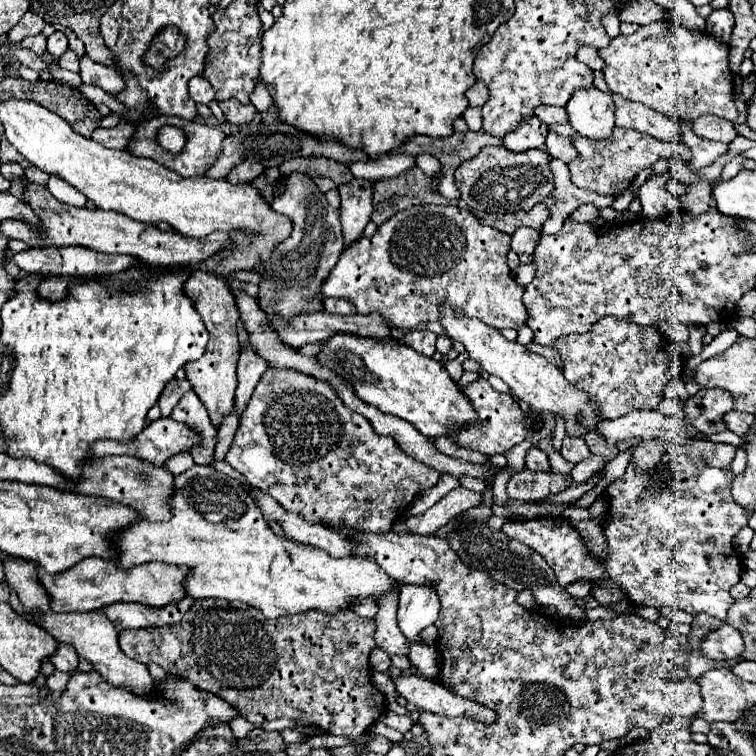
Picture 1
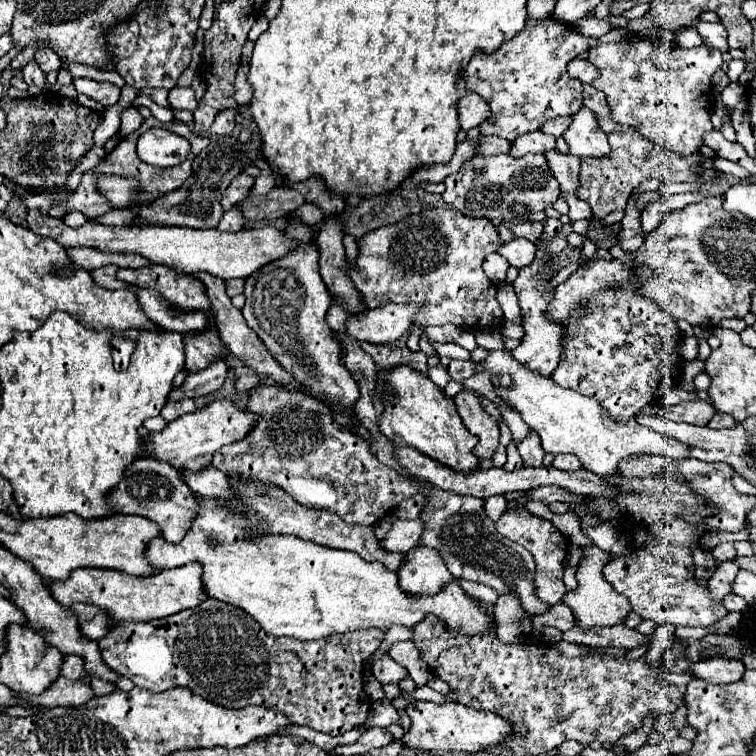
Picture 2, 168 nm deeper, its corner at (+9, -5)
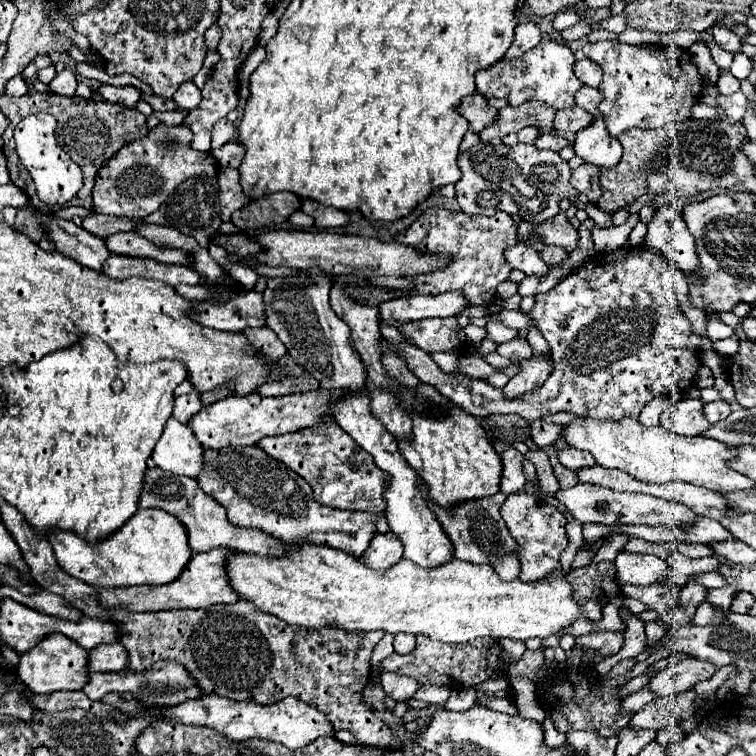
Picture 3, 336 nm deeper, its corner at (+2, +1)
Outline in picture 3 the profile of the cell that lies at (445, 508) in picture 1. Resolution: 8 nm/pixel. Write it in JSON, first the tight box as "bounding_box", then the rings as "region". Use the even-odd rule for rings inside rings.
{"bounding_box":[361,532,403,570],"region":[[[387,532],[387,534],[377,534],[371,540],[361,560],[375,570],[385,570],[393,566],[397,560],[401,560],[401,556],[403,556],[403,542],[393,532]]]}

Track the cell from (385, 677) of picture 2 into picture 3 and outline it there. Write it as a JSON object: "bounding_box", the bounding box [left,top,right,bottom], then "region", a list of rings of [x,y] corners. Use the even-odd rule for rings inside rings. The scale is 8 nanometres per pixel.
{"bounding_box":[381,672,419,702],"region":[[[383,672],[381,674],[381,686],[391,698],[407,702],[409,698],[413,698],[415,690],[419,688],[419,682],[411,676],[401,676],[395,672]]]}

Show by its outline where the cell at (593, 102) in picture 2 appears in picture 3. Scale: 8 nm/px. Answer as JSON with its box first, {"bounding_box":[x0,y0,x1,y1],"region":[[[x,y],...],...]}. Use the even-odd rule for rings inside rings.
{"bounding_box":[575,86,603,118],"region":[[[581,86],[575,94],[575,104],[583,110],[587,110],[589,114],[593,114],[595,118],[601,118],[603,114],[599,112],[597,104],[603,100],[603,94],[599,92],[599,88],[591,88],[591,86]]]}

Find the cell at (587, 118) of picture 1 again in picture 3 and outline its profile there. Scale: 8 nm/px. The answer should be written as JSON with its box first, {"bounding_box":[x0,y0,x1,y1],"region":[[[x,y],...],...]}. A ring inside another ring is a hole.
{"bounding_box":[575,118,621,168],"region":[[[595,118],[587,128],[575,134],[575,154],[599,168],[613,168],[621,160],[621,144],[613,138],[603,122],[603,118]]]}

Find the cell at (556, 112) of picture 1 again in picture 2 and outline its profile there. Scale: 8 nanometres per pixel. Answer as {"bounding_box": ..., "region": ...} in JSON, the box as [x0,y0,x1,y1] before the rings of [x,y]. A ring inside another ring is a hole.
{"bounding_box":[542,118,570,136],"region":[[[554,118],[554,120],[548,120],[544,126],[542,126],[542,132],[546,134],[554,134],[554,136],[562,136],[570,126],[570,118]]]}

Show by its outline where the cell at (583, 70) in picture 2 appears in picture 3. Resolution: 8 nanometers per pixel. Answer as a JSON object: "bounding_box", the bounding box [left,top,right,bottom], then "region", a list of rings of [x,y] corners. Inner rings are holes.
{"bounding_box":[575,58,603,88],"region":[[[581,58],[581,60],[575,62],[575,76],[577,76],[583,84],[597,88],[599,82],[601,82],[603,70],[601,70],[601,66],[595,64],[593,60],[589,60],[589,58]]]}

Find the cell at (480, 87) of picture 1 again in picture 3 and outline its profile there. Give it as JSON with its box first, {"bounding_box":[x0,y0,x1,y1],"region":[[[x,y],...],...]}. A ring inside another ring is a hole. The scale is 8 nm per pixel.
{"bounding_box":[459,92,497,134],"region":[[[479,92],[465,96],[459,104],[459,112],[469,120],[469,128],[475,130],[477,134],[497,118],[497,110],[489,106],[487,98],[481,96]]]}

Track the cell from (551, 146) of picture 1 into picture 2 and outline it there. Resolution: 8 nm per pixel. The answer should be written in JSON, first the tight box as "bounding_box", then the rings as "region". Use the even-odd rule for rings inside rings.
{"bounding_box":[544,150,580,194],"region":[[[554,150],[544,152],[548,166],[554,178],[560,182],[560,190],[568,194],[576,194],[578,190],[578,176],[580,176],[580,160],[572,154],[558,154]]]}

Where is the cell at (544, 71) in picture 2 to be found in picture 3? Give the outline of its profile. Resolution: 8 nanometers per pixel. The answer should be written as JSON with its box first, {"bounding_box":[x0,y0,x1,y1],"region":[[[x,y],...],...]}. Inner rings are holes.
{"bounding_box":[475,38,583,110],"region":[[[543,38],[531,52],[527,52],[521,62],[519,60],[499,60],[489,68],[483,68],[475,74],[477,92],[487,98],[503,98],[511,106],[521,106],[529,100],[543,102],[555,110],[575,106],[575,92],[583,86],[583,82],[573,74],[575,56],[565,42],[557,42],[553,38]]]}

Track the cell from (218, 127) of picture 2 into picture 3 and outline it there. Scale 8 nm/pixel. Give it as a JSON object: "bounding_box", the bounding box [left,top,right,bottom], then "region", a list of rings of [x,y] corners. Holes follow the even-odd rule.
{"bounding_box":[211,118,235,150],"region":[[[223,118],[221,122],[217,122],[213,126],[213,132],[211,132],[211,150],[221,148],[223,144],[231,142],[233,138],[235,138],[235,124],[231,124],[227,118]]]}

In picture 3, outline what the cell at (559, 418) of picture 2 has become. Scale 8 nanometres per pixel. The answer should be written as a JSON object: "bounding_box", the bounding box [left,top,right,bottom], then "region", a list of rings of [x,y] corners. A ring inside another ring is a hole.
{"bounding_box":[561,416,751,492],"region":[[[577,416],[569,424],[563,424],[561,438],[579,450],[589,452],[595,462],[603,468],[617,468],[641,482],[667,484],[673,480],[703,486],[715,492],[729,490],[751,490],[751,480],[739,472],[733,472],[727,462],[737,456],[735,448],[721,444],[713,438],[703,436],[679,436],[663,426],[643,426],[637,418],[621,420],[595,420],[587,416]]]}

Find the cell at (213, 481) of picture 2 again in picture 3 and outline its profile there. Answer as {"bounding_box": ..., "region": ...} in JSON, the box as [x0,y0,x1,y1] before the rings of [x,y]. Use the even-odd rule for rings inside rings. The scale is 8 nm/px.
{"bounding_box":[151,416,203,478],"region":[[[173,416],[167,420],[165,430],[151,454],[161,470],[197,478],[203,470],[203,448],[197,444],[189,426]]]}

